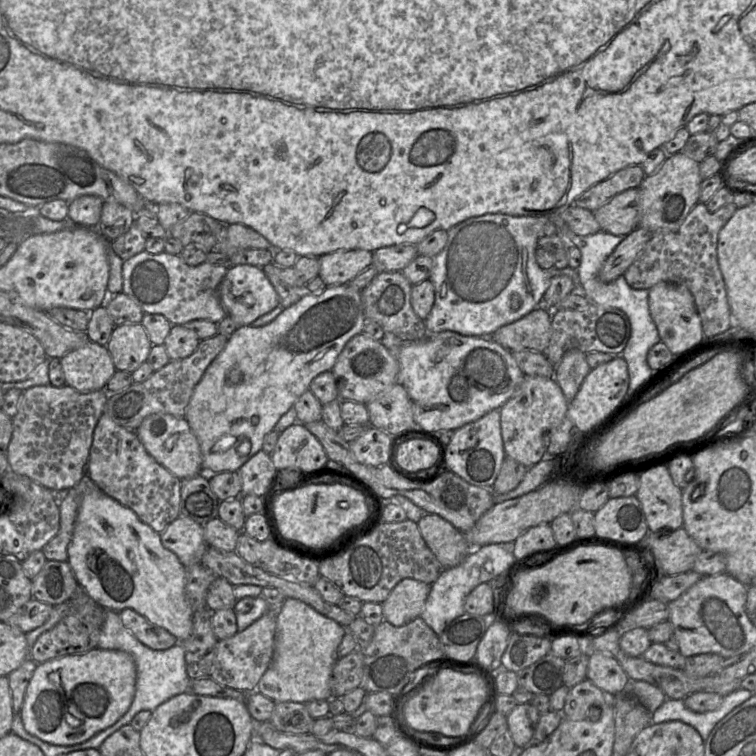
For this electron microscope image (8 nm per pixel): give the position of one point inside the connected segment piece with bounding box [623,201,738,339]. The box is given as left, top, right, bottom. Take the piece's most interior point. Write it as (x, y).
(688, 256)

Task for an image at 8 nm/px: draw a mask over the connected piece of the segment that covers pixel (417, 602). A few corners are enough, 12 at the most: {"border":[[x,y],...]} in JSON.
{"border":[[401,580],[382,603],[384,620],[420,617],[431,585]]}

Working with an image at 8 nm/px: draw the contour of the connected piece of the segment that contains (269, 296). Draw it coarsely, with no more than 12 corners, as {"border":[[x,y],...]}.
{"border":[[230,265],[219,298],[238,326],[279,304],[261,267]]}

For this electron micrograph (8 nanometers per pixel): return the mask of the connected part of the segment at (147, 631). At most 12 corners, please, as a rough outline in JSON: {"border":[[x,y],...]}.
{"border":[[127,608],[119,612],[124,626],[144,645],[167,650],[178,639]]}

